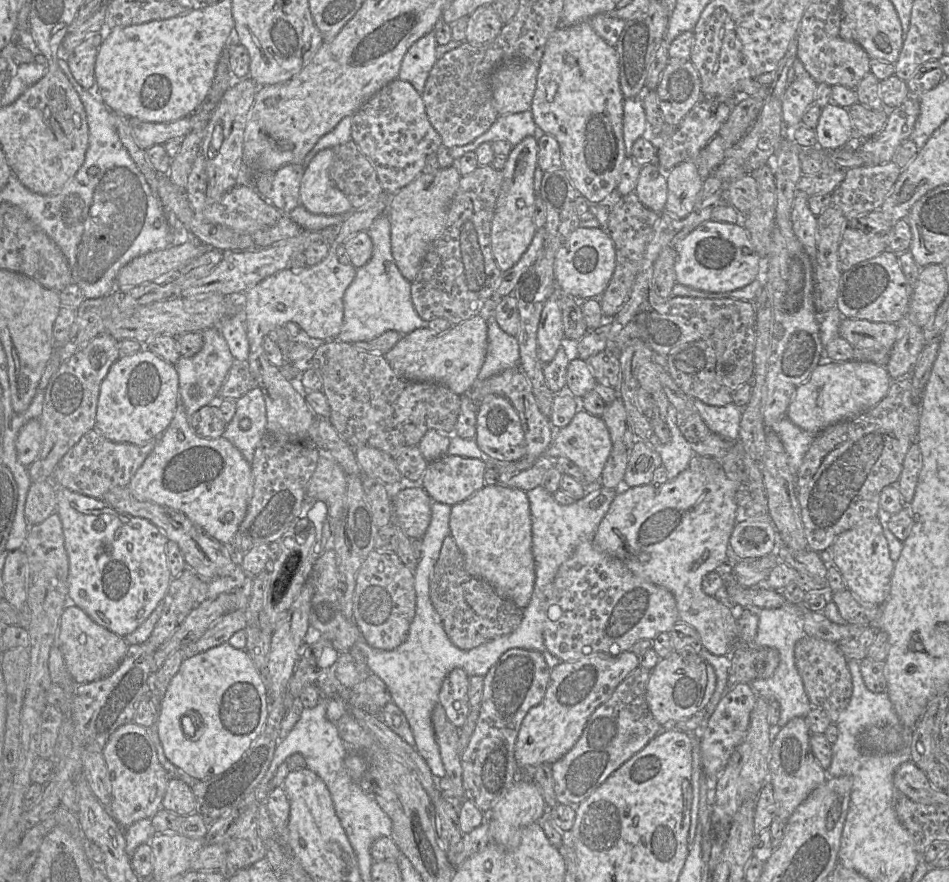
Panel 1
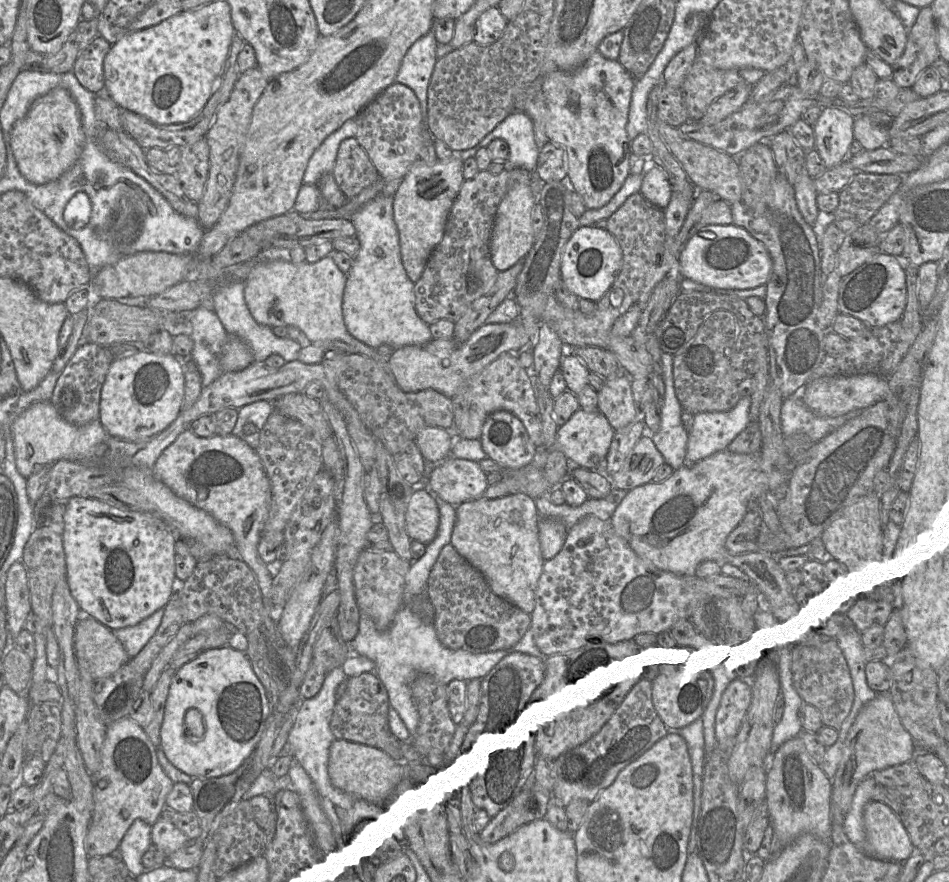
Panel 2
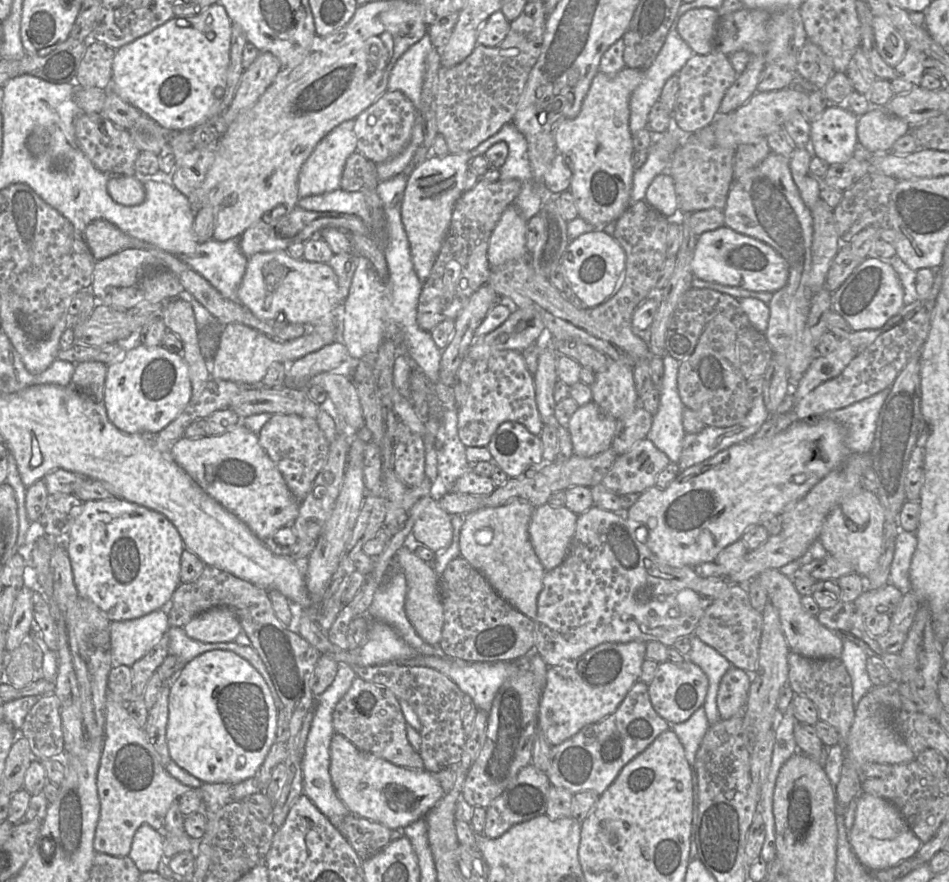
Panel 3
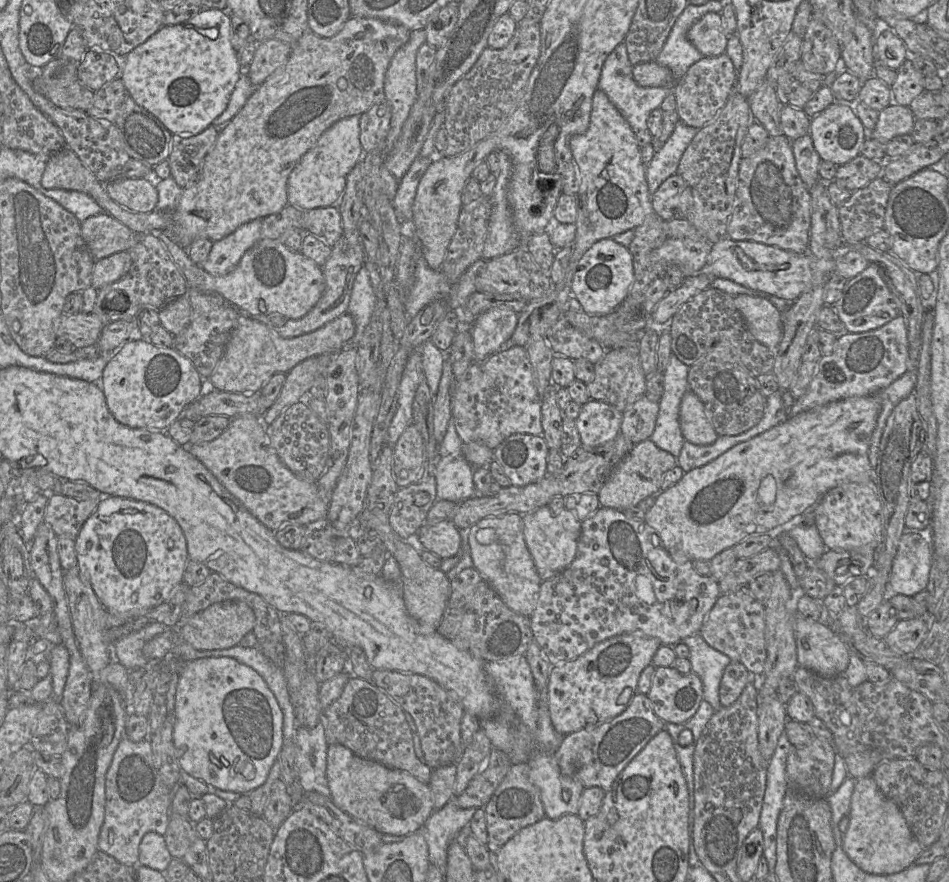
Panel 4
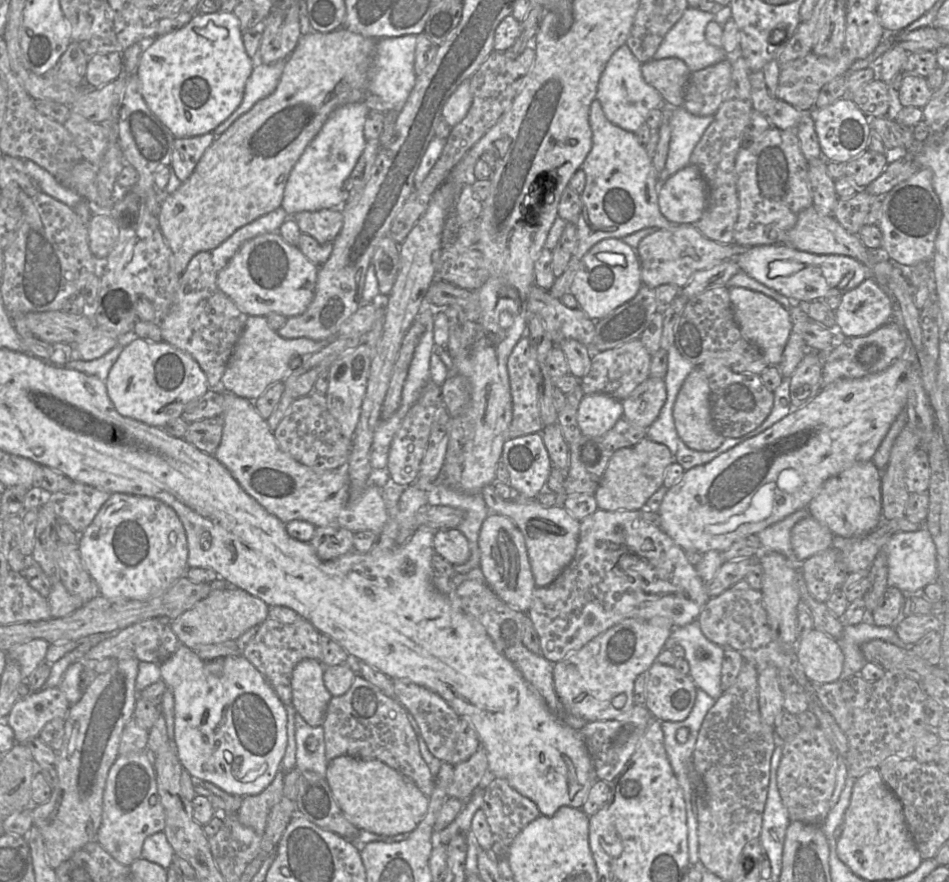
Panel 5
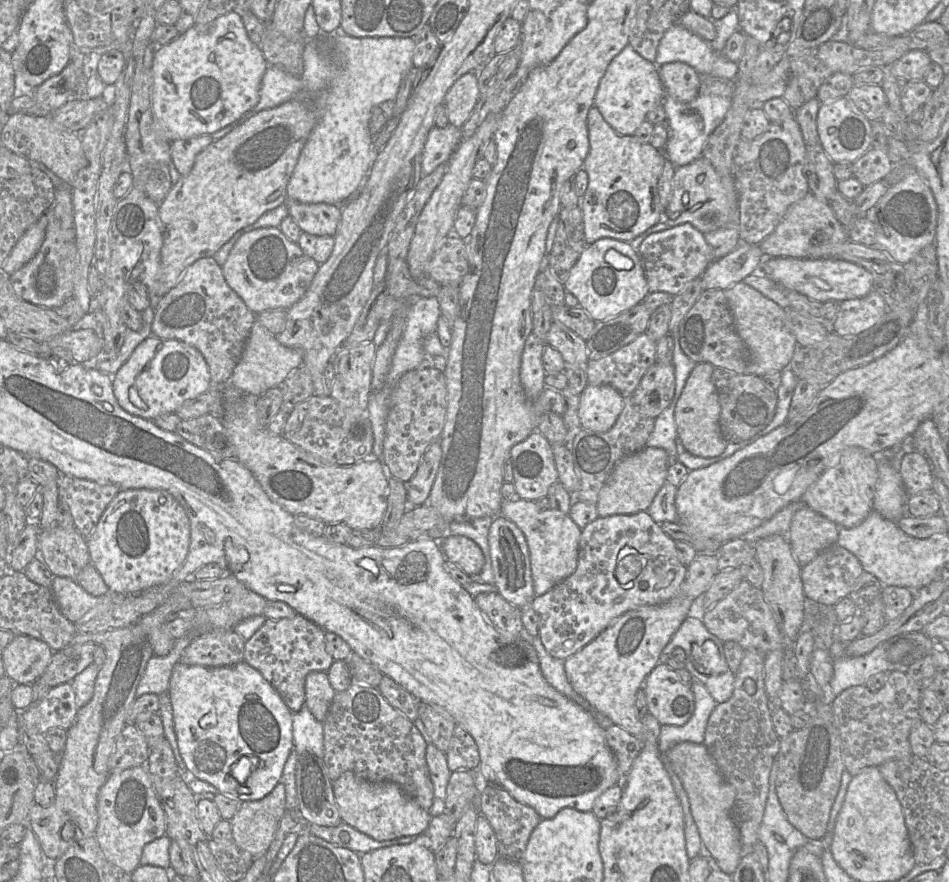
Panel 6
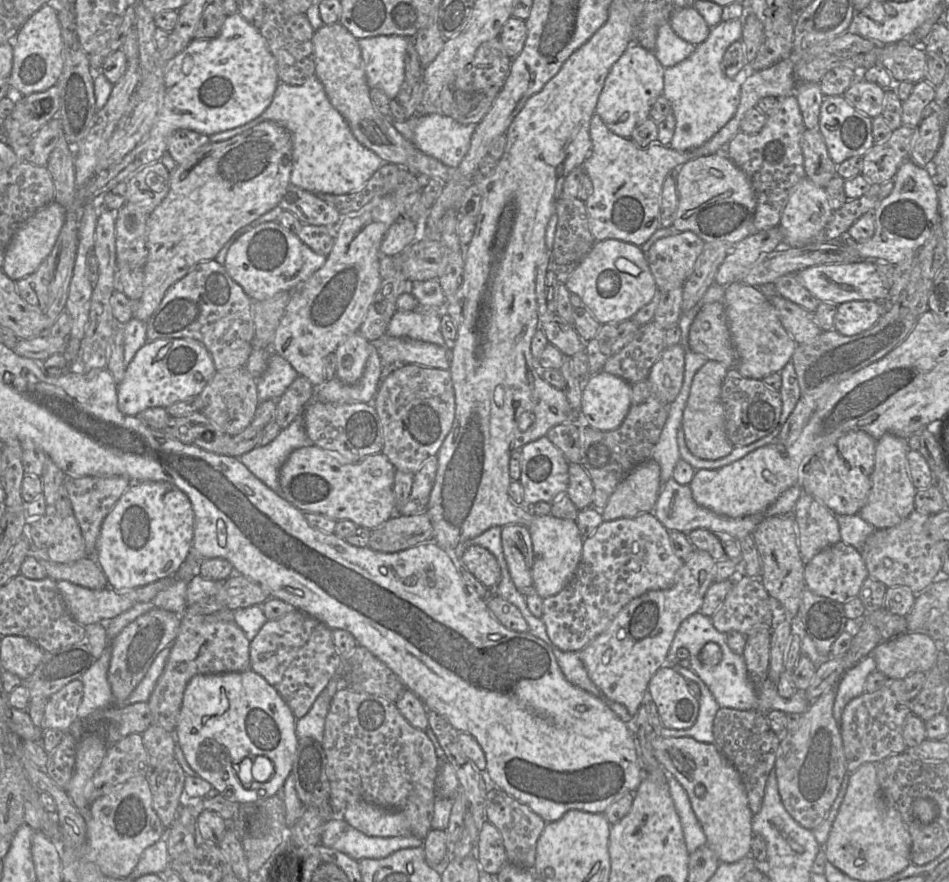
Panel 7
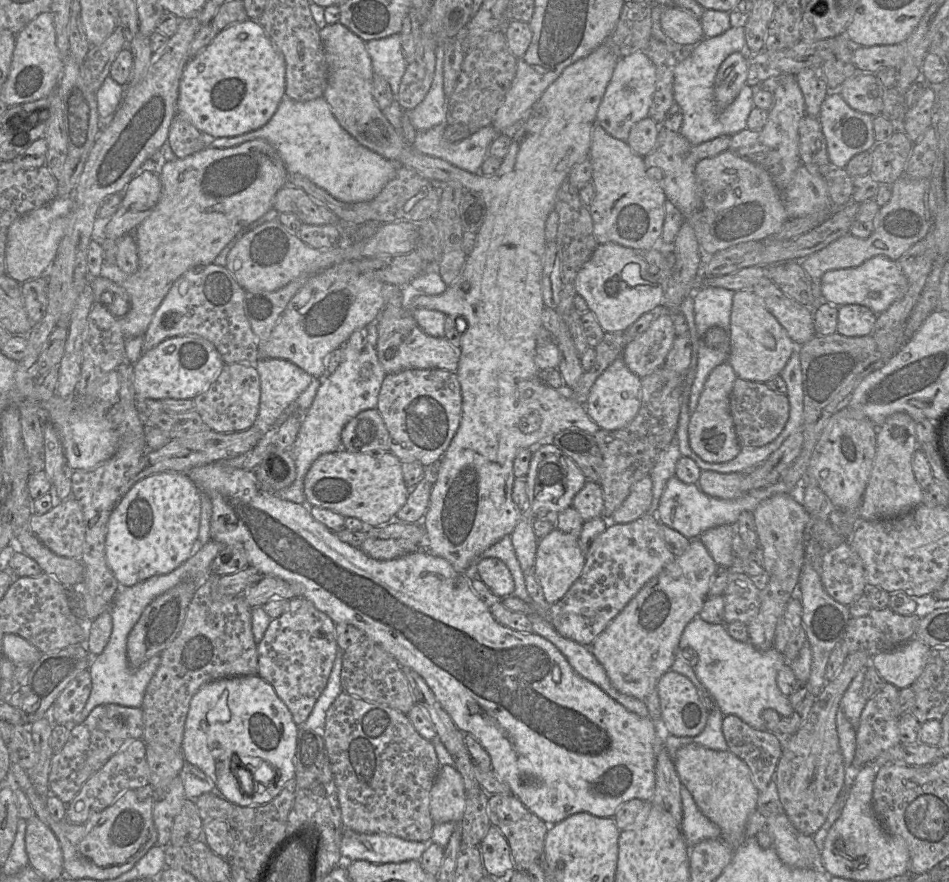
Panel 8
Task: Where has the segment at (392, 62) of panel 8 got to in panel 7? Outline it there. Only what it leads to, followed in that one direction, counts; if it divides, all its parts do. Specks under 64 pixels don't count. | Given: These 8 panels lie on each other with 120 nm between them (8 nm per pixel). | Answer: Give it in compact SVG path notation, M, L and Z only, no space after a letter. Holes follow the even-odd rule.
M398 35L358 39L370 89L380 89L390 100L397 100L405 82L405 52L410 39Z

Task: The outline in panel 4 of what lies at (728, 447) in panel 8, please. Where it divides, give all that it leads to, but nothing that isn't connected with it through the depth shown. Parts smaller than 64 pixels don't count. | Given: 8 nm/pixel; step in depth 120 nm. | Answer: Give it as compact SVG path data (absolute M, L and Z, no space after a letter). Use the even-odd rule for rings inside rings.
M690 389L681 400L680 427L684 439L695 445L710 445L718 438L706 416L703 402Z

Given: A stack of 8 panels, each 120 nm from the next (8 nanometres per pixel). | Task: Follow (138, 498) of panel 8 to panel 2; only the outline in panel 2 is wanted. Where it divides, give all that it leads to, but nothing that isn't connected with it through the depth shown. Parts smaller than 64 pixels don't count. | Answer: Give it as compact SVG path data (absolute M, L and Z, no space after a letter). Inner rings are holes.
M91 497L68 499L62 533L66 579L81 612L116 630L134 626L165 607L177 588L175 543L179 538L174 529L157 514L118 508Z

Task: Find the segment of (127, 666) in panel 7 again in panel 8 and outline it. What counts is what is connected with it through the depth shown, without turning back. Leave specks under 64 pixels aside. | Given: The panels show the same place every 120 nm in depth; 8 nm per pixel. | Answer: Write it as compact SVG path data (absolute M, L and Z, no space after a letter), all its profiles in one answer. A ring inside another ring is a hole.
M184 580L164 594L156 597L142 612L127 640L127 658L132 668L139 668L157 654L161 654L179 634L187 608L198 589L194 580Z

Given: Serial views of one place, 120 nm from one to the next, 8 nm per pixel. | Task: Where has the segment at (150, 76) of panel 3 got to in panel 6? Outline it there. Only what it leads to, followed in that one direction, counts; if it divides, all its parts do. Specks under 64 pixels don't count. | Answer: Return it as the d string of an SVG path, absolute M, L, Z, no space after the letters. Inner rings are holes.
M231 11L223 16L214 20L207 30L197 30L194 26L189 28L186 32L180 34L175 40L170 43L157 46L153 57L152 75L153 85L151 92L152 110L156 119L158 129L161 132L161 136L168 142L172 142L176 139L200 136L203 134L212 134L219 129L227 126L230 123L238 120L245 112L254 108L260 99L260 86L263 75L268 68L268 63L263 56L263 53L258 45L253 43L246 32L243 25L241 16Z

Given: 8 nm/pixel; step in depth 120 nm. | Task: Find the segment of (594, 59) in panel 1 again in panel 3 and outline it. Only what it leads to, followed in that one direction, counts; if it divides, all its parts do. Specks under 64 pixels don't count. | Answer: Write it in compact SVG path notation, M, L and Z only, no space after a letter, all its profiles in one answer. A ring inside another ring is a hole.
M624 67L614 76L608 76L600 71L594 76L589 91L583 100L581 111L576 118L559 118L552 126L558 151L566 155L572 162L572 193L578 216L594 225L597 230L617 221L630 206L633 186L633 147L632 133L629 128L630 97L644 78L644 70Z

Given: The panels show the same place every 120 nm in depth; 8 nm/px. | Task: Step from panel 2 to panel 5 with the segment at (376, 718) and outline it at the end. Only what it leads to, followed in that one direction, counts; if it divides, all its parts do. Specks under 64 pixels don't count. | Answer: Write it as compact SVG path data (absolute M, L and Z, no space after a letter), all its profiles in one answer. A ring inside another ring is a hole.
M359 674L355 675L345 694L332 697L329 701L323 728L327 762L338 756L379 760L411 779L426 797L430 797L434 788L434 777L421 756L407 711L395 698L386 696Z

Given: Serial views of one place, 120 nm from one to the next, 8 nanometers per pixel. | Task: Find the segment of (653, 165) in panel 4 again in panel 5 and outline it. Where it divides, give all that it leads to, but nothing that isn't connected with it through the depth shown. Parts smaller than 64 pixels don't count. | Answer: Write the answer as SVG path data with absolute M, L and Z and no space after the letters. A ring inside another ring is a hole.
M683 107L673 109L671 138L665 168L661 172L661 182L690 165L692 151L713 120L714 115L699 117L690 114Z

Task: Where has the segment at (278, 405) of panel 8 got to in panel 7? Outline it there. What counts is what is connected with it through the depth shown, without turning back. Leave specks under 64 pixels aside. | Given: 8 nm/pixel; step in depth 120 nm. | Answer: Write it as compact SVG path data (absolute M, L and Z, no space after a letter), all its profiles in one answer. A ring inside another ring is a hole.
M271 353L266 371L257 379L259 402L278 401L298 376L298 372L287 360L276 353Z

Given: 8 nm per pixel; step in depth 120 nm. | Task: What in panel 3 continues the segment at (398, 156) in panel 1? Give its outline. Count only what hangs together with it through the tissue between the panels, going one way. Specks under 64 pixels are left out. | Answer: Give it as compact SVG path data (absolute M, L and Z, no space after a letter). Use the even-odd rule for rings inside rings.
M386 91L355 119L357 151L375 165L397 156L408 144L415 120L416 108L411 100L400 91Z

